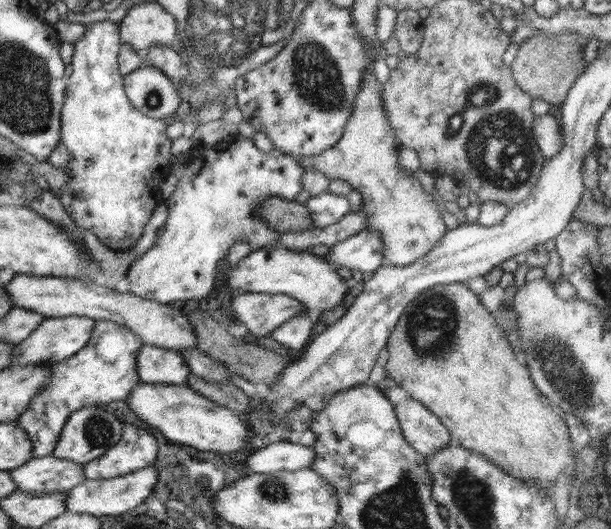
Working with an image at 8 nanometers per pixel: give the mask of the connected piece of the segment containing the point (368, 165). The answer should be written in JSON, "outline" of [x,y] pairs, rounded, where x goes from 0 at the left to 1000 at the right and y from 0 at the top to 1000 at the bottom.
{"outline":[[[601,130],[597,149],[594,149],[594,164],[581,187],[581,206],[578,206],[568,236],[561,240],[558,263],[542,282],[532,282],[522,293],[512,297],[483,295],[483,299],[489,302],[493,314],[529,325],[538,342],[565,340],[574,348],[574,357],[588,359],[594,374],[591,397],[597,397],[601,431],[614,431],[624,439],[630,501],[663,505],[696,488],[705,471],[722,456],[722,448],[735,437],[735,429],[725,420],[722,399],[712,386],[705,365],[696,363],[681,333],[669,331],[666,335],[660,327],[660,319],[653,316],[655,284],[646,272],[646,244],[637,236],[633,214],[627,206],[624,168],[625,161],[610,142],[610,132]]]}

